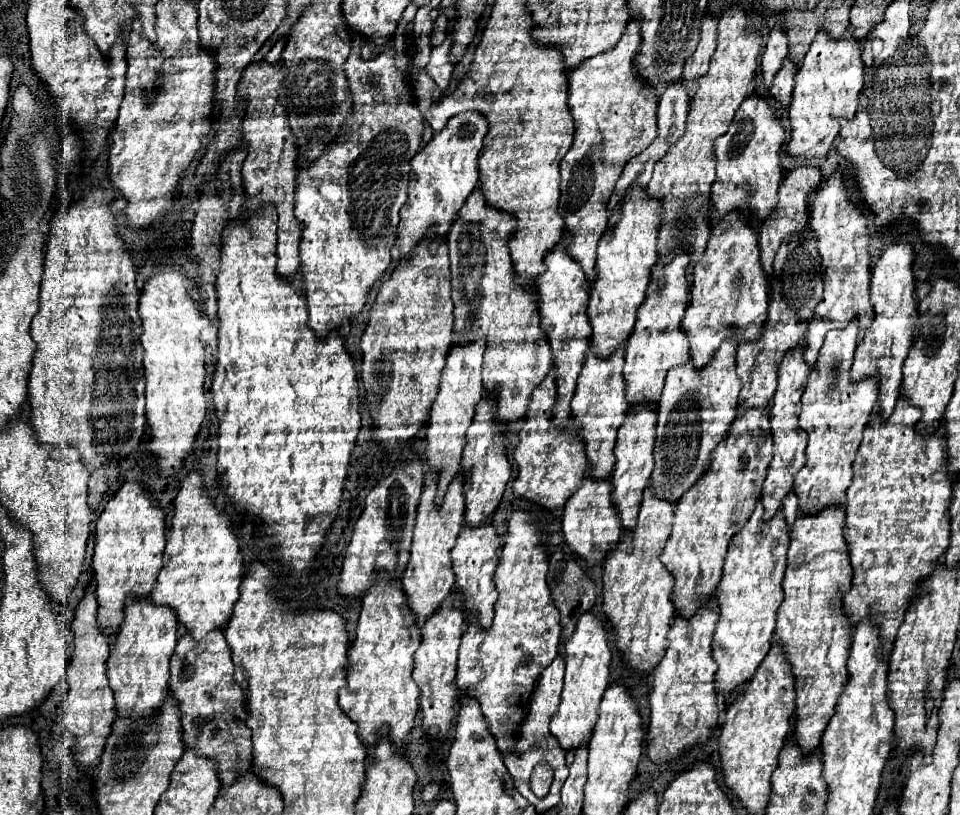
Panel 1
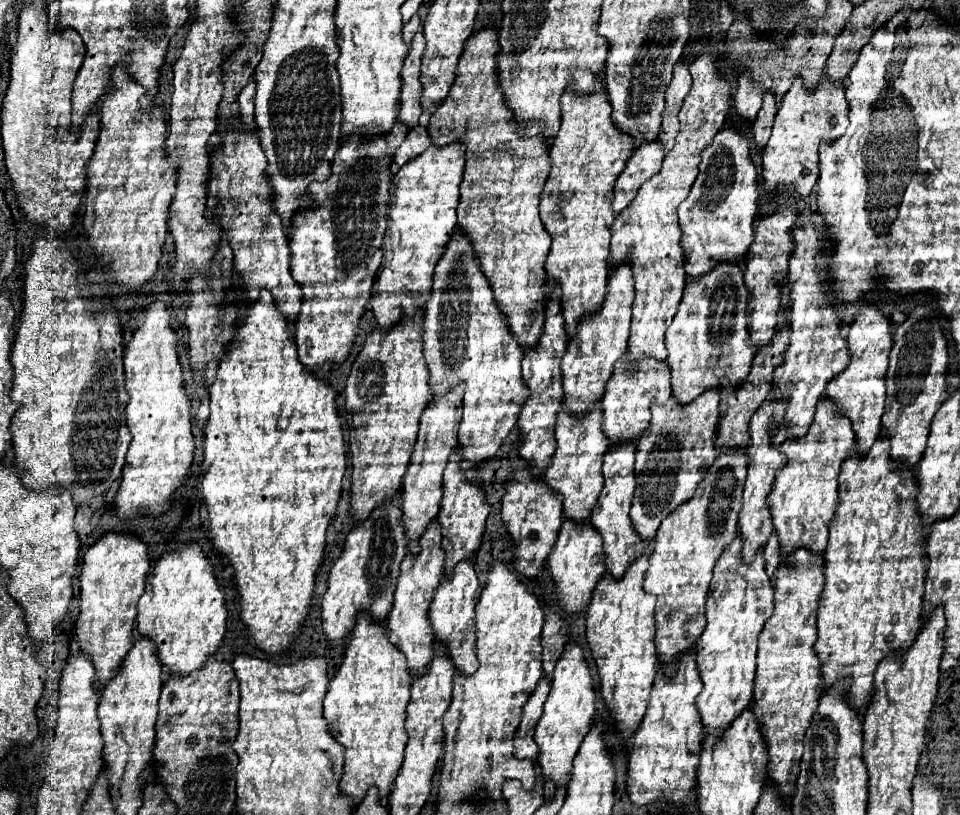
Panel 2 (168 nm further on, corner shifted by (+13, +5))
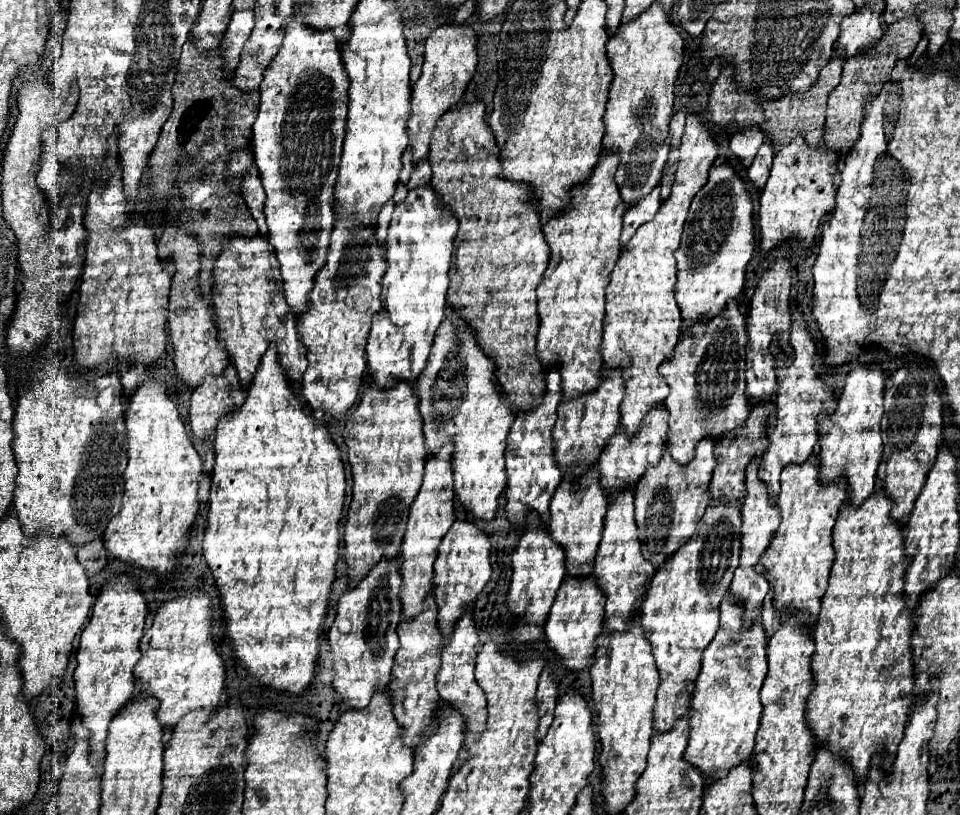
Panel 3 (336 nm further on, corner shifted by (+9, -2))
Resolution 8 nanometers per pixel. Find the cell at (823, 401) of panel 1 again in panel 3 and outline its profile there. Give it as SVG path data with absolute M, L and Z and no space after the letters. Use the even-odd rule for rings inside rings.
M813 455L811 463L803 467L787 467L781 475L781 493L777 507L781 511L781 525L763 555L765 579L773 587L773 607L783 611L809 611L813 631L819 615L821 597L827 591L827 579L833 565L831 529L839 515L841 505L847 501L847 483L839 479L837 485L823 485L819 481L819 457Z

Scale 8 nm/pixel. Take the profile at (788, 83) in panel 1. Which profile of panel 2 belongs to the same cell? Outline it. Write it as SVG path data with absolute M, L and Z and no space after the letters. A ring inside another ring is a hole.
M765 92L763 96L763 106L755 118L755 124L753 124L753 138L755 138L755 144L757 148L763 148L771 136L771 126L773 126L773 118L777 114L777 98L775 94L771 92Z

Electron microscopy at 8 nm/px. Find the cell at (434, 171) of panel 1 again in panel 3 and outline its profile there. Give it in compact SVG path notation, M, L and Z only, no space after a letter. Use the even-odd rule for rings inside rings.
M431 185L417 187L409 191L407 199L395 207L393 219L389 225L389 245L387 245L387 271L383 275L383 291L381 301L387 315L377 315L373 319L373 327L367 341L367 369L371 375L371 381L379 389L391 389L399 381L405 381L409 385L417 385L419 375L425 371L431 345L435 339L435 333L445 319L445 293L449 287L449 267L453 257L453 241L457 233L457 225L453 215L447 215L443 207L439 207L439 197L433 195Z

